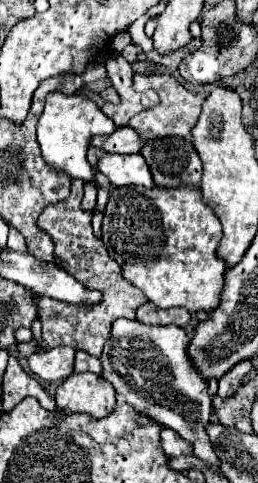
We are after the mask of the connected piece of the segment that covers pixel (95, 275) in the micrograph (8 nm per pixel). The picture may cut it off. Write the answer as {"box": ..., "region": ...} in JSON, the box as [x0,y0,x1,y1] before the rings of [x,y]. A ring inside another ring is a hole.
{"box":[37,179,147,357],"region":[[[75,179],[71,197],[61,203],[45,207],[39,215],[37,225],[53,237],[55,255],[65,263],[65,271],[77,277],[77,281],[81,281],[85,287],[101,291],[103,301],[91,309],[79,309],[77,305],[57,303],[55,299],[37,299],[37,305],[39,305],[39,319],[43,323],[43,339],[47,347],[67,345],[99,357],[105,341],[109,339],[109,327],[113,325],[113,321],[123,317],[135,319],[137,307],[141,307],[141,303],[147,303],[147,297],[121,275],[121,267],[109,257],[103,241],[93,235],[91,211],[81,209],[81,199],[83,199],[83,181]]]}

